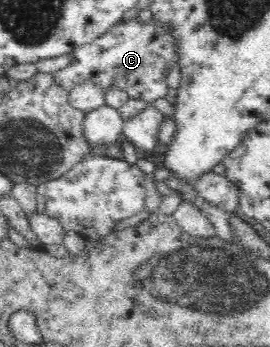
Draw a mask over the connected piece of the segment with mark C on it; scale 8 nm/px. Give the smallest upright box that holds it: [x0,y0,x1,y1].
[52,19,176,105]

